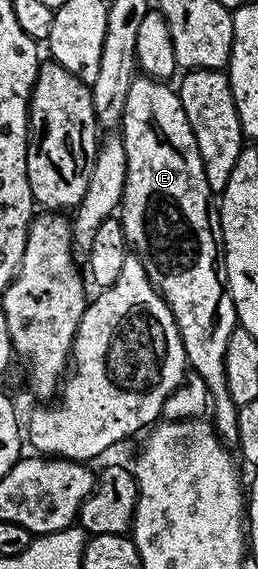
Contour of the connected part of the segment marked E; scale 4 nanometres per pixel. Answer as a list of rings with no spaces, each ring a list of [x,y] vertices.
[[[142,73],[136,74],[133,85],[129,85],[129,97],[125,97],[125,113],[123,114],[123,122],[121,124],[121,138],[123,148],[127,157],[127,181],[123,190],[123,201],[121,204],[121,222],[125,229],[125,237],[129,244],[130,250],[135,251],[138,258],[143,264],[145,273],[149,277],[149,281],[158,289],[165,302],[169,305],[177,327],[181,333],[181,341],[185,345],[185,357],[187,358],[187,366],[194,374],[201,377],[201,381],[205,381],[205,385],[211,394],[209,407],[209,419],[215,428],[215,434],[219,436],[222,443],[227,444],[228,448],[235,449],[239,445],[239,408],[236,407],[233,397],[229,393],[229,385],[225,377],[225,353],[229,349],[229,337],[237,330],[237,320],[235,317],[235,306],[233,305],[233,297],[227,290],[227,284],[224,276],[221,274],[221,267],[215,262],[221,259],[221,232],[219,230],[219,213],[217,203],[213,200],[213,192],[209,189],[209,181],[205,181],[205,169],[201,165],[201,153],[197,149],[197,141],[193,137],[193,129],[189,125],[189,117],[185,117],[185,109],[179,100],[178,90],[173,89],[170,82],[162,79],[152,79],[150,75]]]

